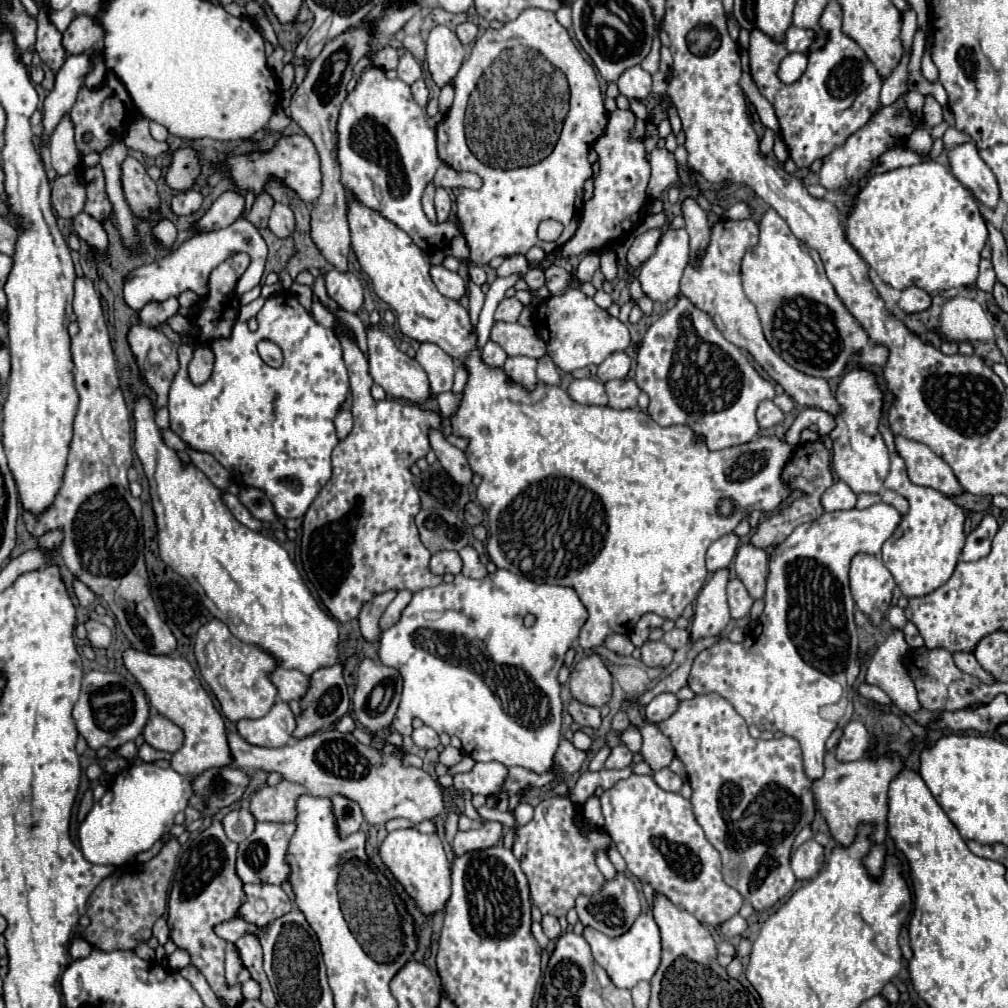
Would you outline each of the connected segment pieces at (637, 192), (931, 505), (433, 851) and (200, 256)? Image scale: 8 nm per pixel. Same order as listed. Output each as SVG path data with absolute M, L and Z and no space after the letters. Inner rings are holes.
M616 109L610 113L606 133L596 141L594 151L598 153L600 171L594 177L594 197L584 203L584 213L574 237L562 245L558 257L596 253L618 239L624 239L638 221L642 219L642 207L646 205L646 185L650 179L650 165L646 161L646 149L642 141L630 139L630 129L634 127L634 113Z
M886 423L880 425L880 433L884 437L884 443L888 445L890 463L892 463L890 475L886 477L884 487L904 495L910 503L910 509L902 517L898 529L882 545L882 561L888 567L888 571L892 573L896 585L902 589L904 597L908 597L908 599L922 597L922 595L932 593L934 589L938 589L940 585L944 585L950 579L950 575L960 559L964 539L966 539L966 533L964 533L966 511L960 505L956 505L952 497L948 497L932 487L914 485L906 475L904 459L896 453L894 435Z
M396 829L380 845L380 859L424 915L434 915L446 907L450 897L450 863L442 841L434 833L424 835L416 829Z
M238 219L238 221L234 221L232 225L228 225L224 229L198 233L198 235L190 237L188 241L184 241L176 251L172 251L164 259L132 271L128 275L128 279L126 279L126 283L124 283L124 299L132 309L140 311L146 303L152 303L152 301L160 303L160 301L166 301L168 297L178 297L184 291L194 291L198 297L204 297L204 295L208 295L208 279L210 279L210 273L214 271L214 267L218 267L222 261L228 259L228 255L234 255L238 251L246 251L248 255L252 255L252 263L250 263L250 267L248 267L248 271L244 275L246 279L242 279L240 291L236 291L236 295L242 297L252 287L260 285L266 255L268 255L268 247L266 247L262 235L246 219ZM250 273L256 277L256 281L252 279L252 283L248 283Z

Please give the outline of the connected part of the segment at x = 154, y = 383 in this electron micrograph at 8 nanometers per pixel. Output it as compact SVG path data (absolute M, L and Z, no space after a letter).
M144 323L130 329L128 343L136 355L142 377L156 391L156 407L166 407L172 377L178 373L178 345L162 331Z

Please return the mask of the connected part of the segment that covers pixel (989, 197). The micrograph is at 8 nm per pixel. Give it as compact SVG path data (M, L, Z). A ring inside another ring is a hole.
M974 141L956 145L948 151L948 161L952 175L964 183L970 191L974 191L976 199L986 207L996 207L1000 199L998 183L990 167L982 161Z

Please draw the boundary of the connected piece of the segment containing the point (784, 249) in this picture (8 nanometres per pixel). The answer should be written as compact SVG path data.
M768 209L760 221L760 243L742 259L742 283L746 297L754 303L770 347L794 369L822 379L844 373L850 363L882 369L888 361L886 347L872 347L866 331L836 295L824 273L818 253L802 245L788 223Z

